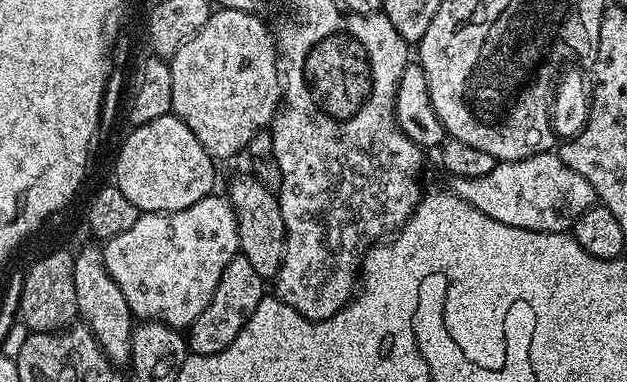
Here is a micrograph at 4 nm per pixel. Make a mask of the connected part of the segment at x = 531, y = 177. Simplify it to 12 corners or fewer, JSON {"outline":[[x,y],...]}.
{"outline":[[553,151],[449,191],[504,226],[566,232],[596,203]]}

